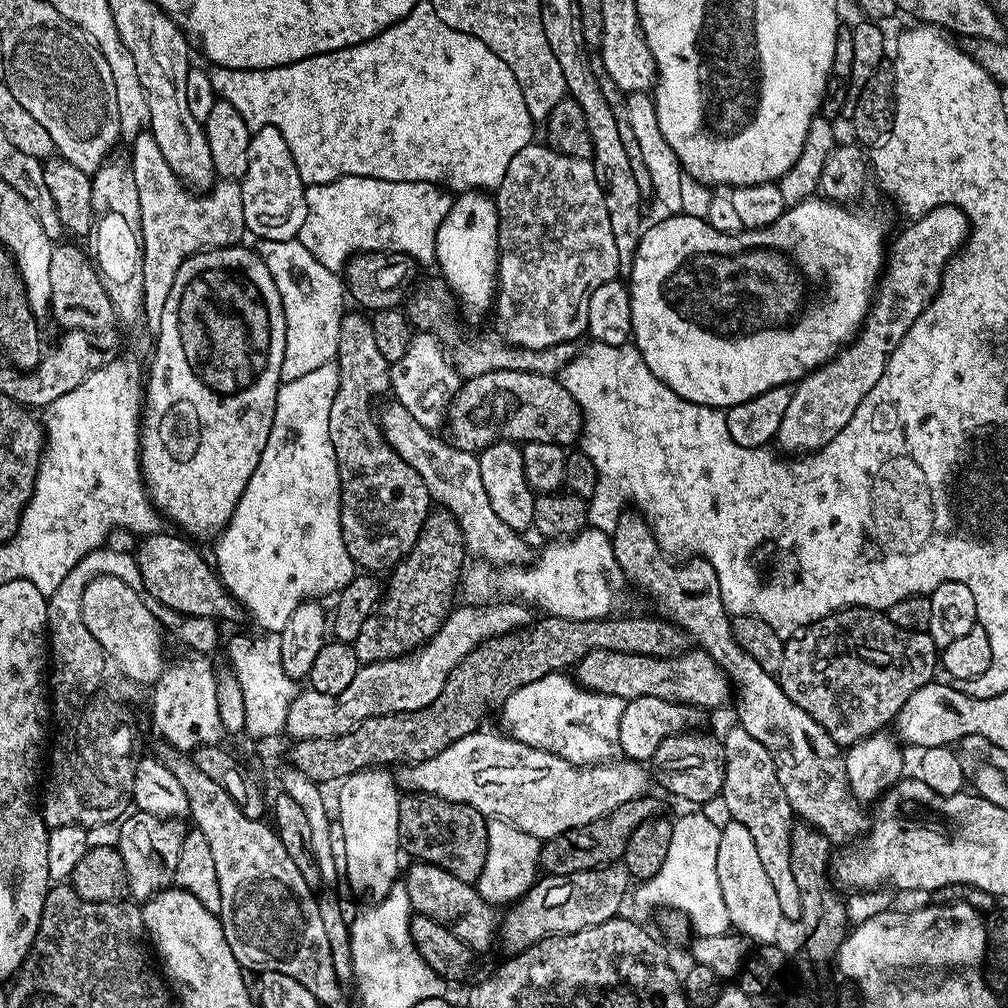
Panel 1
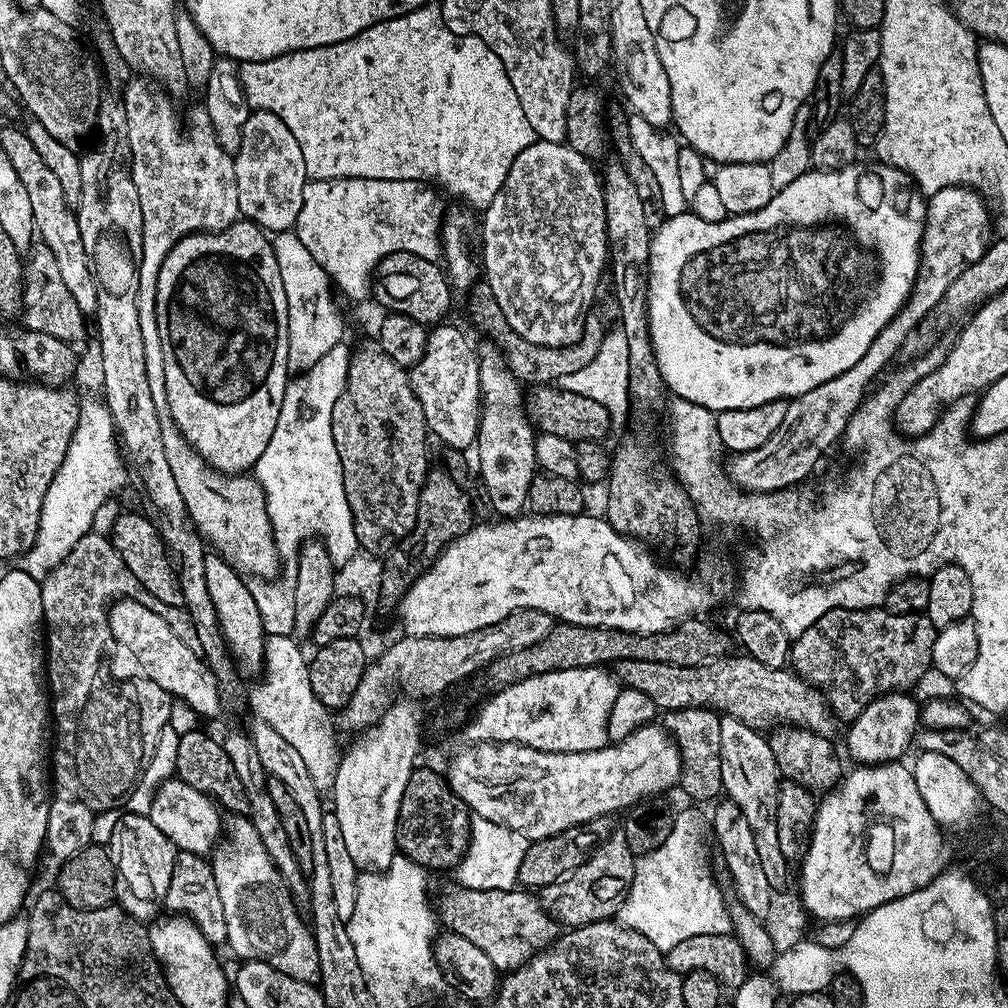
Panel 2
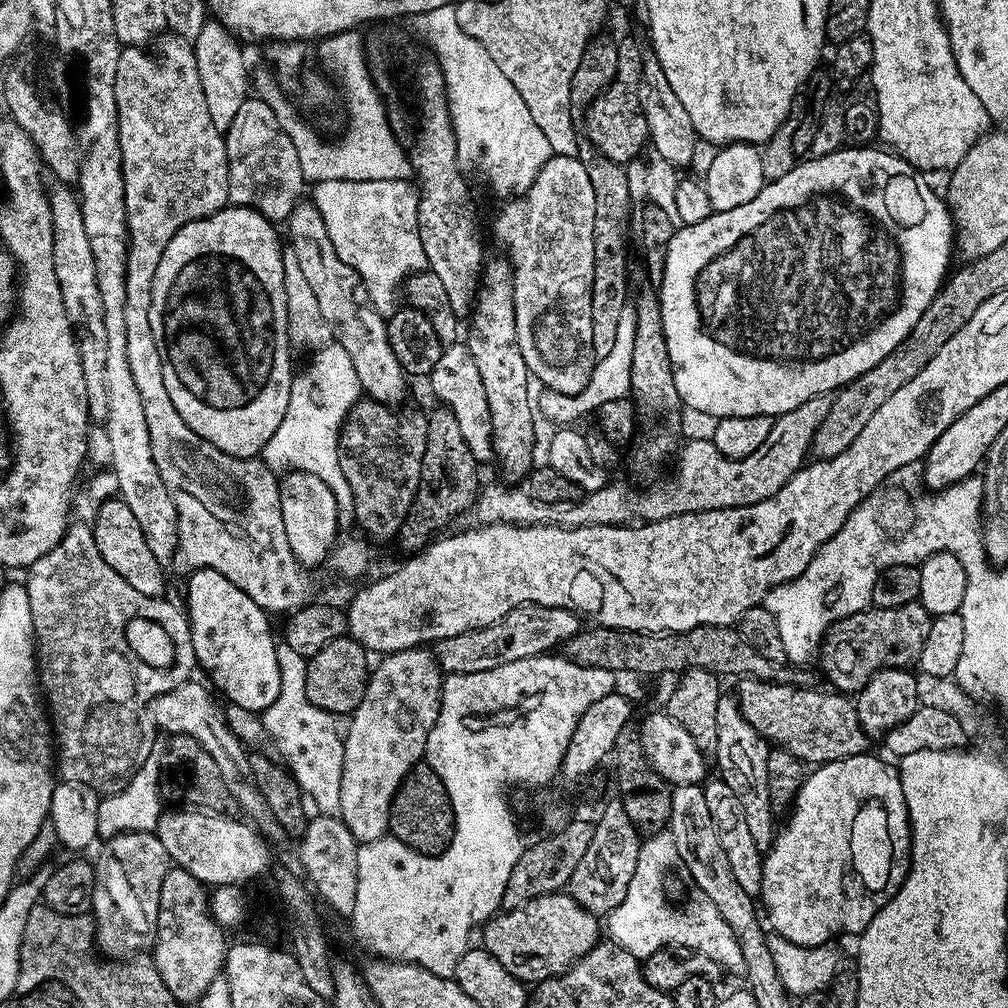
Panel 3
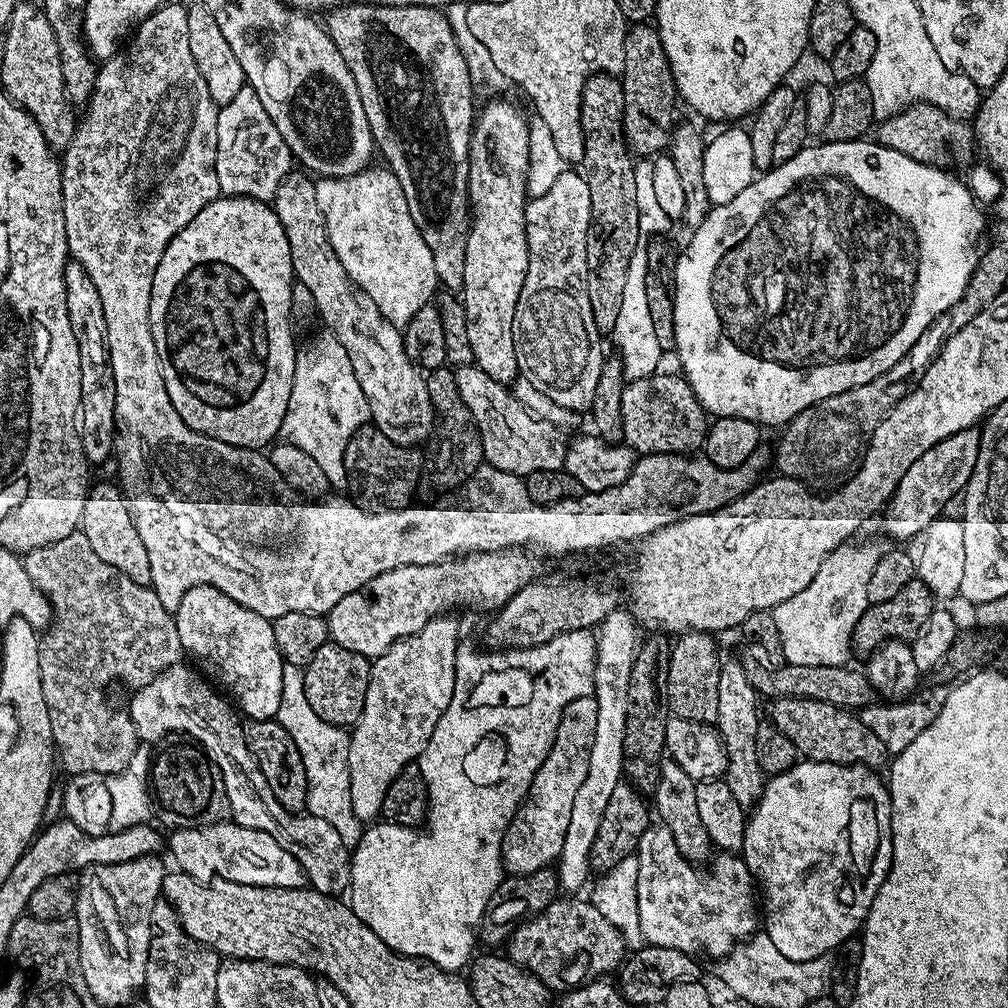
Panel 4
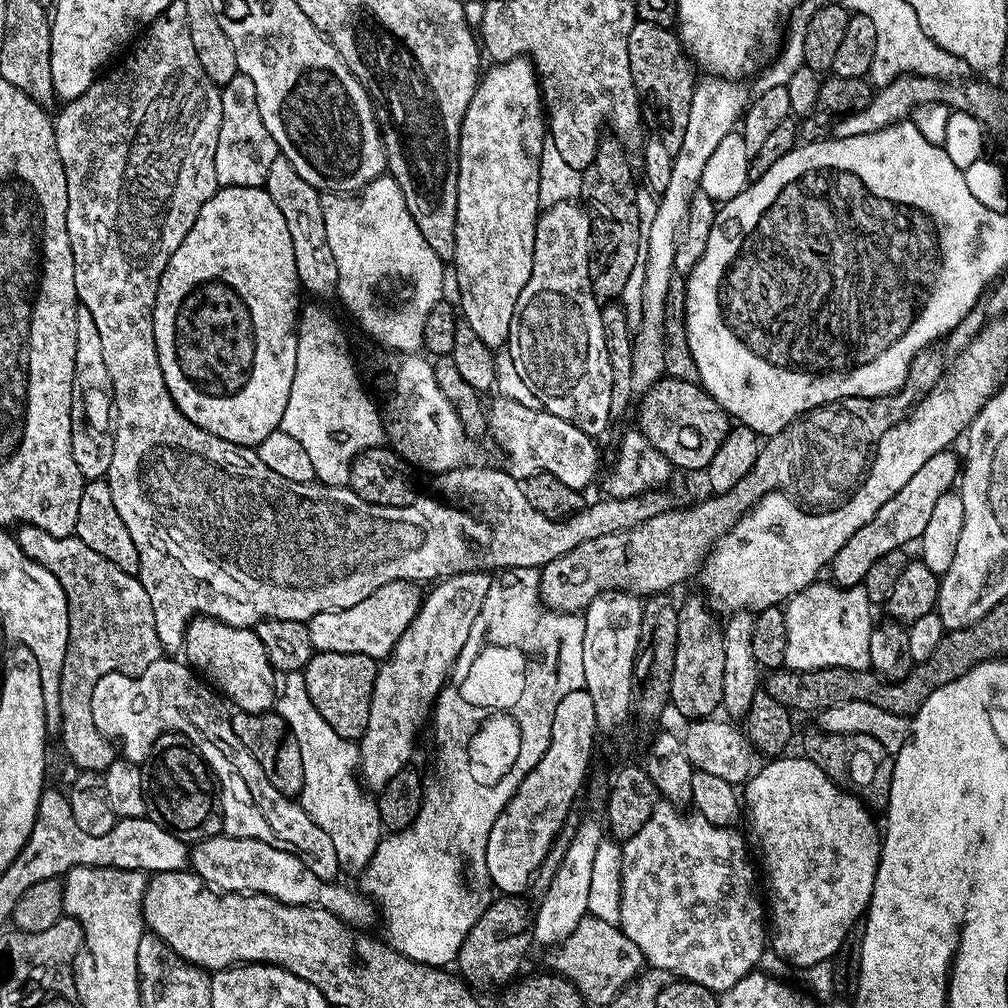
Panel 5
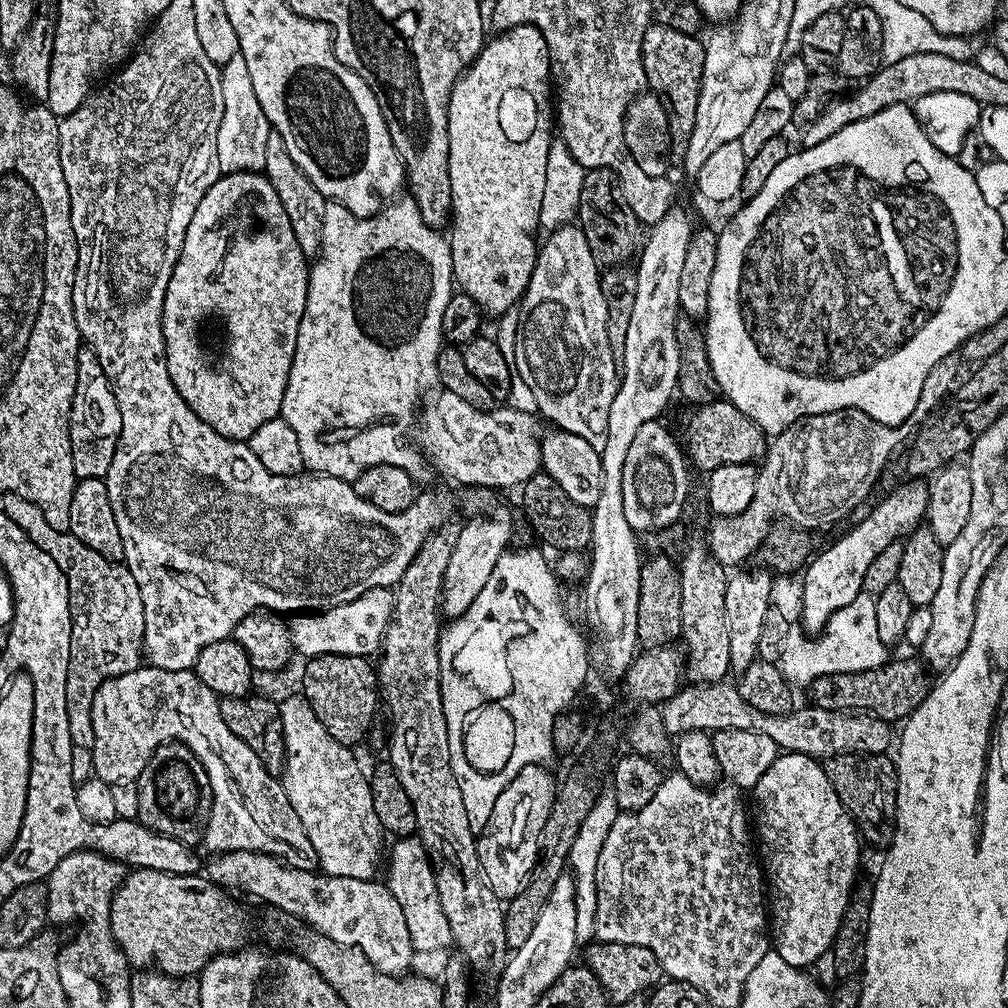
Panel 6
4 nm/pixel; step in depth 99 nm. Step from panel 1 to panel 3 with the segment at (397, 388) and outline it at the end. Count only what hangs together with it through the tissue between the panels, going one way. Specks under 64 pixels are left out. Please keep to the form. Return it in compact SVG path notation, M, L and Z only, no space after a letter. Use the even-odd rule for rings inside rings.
M467 343L449 344L438 358L438 366L434 366L430 377L432 392L439 403L458 418L458 426L462 430L462 438L466 438L466 446L470 446L470 454L474 454L477 462L491 461L492 451L492 419L490 406L486 406L486 386L482 386L482 377L478 375L478 366L474 366L474 358L470 354Z

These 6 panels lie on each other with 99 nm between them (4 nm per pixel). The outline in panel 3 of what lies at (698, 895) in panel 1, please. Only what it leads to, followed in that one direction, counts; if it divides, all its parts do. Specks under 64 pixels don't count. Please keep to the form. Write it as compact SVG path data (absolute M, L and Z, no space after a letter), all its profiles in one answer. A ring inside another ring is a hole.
M662 831L647 837L641 843L638 866L634 866L634 878L630 878L626 896L606 917L606 932L607 935L608 932L612 935L609 936L611 943L619 944L641 962L659 948L680 945L681 948L695 950L713 960L726 972L728 970L736 976L743 977L746 970L741 944L730 926L726 925L722 914L718 914L718 908L710 898L694 896L694 899L685 902L684 908L671 908L664 901L664 896L660 893L664 888L664 880L660 875L672 863L675 865L677 860L676 843L672 840L671 831Z

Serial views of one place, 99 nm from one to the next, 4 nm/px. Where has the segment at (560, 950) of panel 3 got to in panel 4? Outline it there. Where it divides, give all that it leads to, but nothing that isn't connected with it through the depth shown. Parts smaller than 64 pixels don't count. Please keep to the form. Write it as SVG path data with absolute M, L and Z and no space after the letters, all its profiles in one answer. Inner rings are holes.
M557 898L519 924L506 941L507 959L534 974L553 993L563 994L615 973L625 959L624 935L592 905L591 899Z

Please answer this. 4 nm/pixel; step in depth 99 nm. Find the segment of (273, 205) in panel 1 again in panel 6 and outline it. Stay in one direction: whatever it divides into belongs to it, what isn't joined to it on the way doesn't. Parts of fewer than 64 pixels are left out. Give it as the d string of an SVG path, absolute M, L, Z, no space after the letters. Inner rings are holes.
M239 54L230 58L220 68L222 82L222 122L218 126L216 153L221 173L258 172L263 173L266 166L266 142L270 125L266 114L262 114L262 106L258 106L258 94L254 94L254 82L250 78L250 70L246 67L246 58Z

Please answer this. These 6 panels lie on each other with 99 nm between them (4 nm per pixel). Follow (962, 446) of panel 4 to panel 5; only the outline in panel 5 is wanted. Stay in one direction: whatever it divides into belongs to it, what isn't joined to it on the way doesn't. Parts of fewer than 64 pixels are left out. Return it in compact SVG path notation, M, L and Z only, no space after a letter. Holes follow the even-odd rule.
M945 450L934 454L934 458L930 458L930 462L926 462L926 466L922 466L922 470L918 470L918 474L914 474L914 478L910 478L910 482L906 482L906 486L902 486L902 490L898 490L898 494L894 494L894 498L886 502L886 506L882 506L882 510L878 510L876 517L862 526L862 530L855 532L850 542L842 546L842 550L838 550L838 554L830 561L831 579L835 583L842 588L857 587L864 581L871 563L876 559L887 551L903 549L911 540L912 543L919 541L926 530L926 522L930 522L930 513L938 498L942 498L942 494L957 483L962 464L957 453L956 456L954 453L955 451Z

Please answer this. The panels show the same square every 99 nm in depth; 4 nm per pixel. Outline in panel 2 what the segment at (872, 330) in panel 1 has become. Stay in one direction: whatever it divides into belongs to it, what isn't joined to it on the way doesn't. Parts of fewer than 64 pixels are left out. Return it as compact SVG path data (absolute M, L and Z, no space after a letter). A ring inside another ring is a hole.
M955 184L946 190L938 190L931 193L926 200L926 215L924 217L924 233L920 239L920 265L916 271L916 281L912 283L912 289L908 295L907 302L900 307L898 314L882 326L882 334L870 342L870 350L850 366L838 378L830 378L830 382L822 382L822 386L814 386L814 390L806 390L806 394L796 396L788 401L786 418L782 418L782 426L758 446L758 450L749 452L737 452L726 464L726 473L731 483L736 487L744 489L746 492L780 492L783 488L791 488L799 485L799 480L804 480L812 472L812 467L827 454L832 448L832 443L839 441L843 437L846 426L850 418L856 413L869 393L872 379L891 362L892 358L901 353L906 338L920 324L922 318L930 312L942 300L942 294L950 290L950 282L966 270L966 266L974 266L978 258L988 249L990 235L988 236L988 224L990 228L990 216L988 220L988 208L985 197L981 196L974 188Z

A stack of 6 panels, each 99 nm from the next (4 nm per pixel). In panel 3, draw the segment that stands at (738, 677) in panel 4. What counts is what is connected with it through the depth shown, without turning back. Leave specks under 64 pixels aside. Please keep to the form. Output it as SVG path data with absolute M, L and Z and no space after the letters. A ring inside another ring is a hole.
M721 695L718 702L718 746L714 753L716 764L720 767L718 776L726 782L726 786L730 786L730 790L734 790L734 798L742 802L742 811L746 813L746 826L750 826L750 835L761 850L771 848L774 839L774 813L766 770L769 751L768 741L758 734L758 730L754 730L754 726L750 726L750 722L740 712L740 701L735 695Z

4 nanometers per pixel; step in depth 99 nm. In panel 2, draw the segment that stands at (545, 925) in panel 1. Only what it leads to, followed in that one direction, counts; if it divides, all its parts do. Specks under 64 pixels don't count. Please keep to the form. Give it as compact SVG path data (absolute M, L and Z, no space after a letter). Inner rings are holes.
M613 830L603 837L602 842L595 845L587 862L578 866L571 876L565 876L563 880L546 886L539 893L538 899L557 925L567 926L569 929L581 928L584 924L593 924L599 920L613 919L619 913L634 882L636 861L637 857L632 855L622 832Z

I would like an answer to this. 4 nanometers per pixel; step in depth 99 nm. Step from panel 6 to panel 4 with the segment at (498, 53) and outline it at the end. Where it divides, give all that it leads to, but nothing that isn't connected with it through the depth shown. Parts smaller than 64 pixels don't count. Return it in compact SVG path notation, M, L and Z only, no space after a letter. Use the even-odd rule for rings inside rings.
M496 100L484 108L484 113L477 115L472 130L472 141L470 142L470 170L468 171L468 203L470 205L470 223L468 226L468 237L466 238L466 266L462 266L462 303L466 314L466 335L470 338L470 350L476 367L482 369L490 378L498 383L508 386L517 379L520 367L516 357L516 307L520 301L520 295L526 282L528 273L528 243L526 242L526 214L525 206L528 205L528 126L529 117L524 117L514 105L508 100Z

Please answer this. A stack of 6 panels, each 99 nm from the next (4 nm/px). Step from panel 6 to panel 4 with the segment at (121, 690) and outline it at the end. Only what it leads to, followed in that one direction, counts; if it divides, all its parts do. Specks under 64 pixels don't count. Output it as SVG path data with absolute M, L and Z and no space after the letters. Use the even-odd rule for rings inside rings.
M180 662L173 664L165 672L153 676L151 680L139 685L133 691L136 693L133 694L132 701L126 705L126 711L136 727L137 737L144 742L160 742L165 739L166 732L183 733L185 737L194 737L195 743L199 744L212 759L220 756L228 758L240 771L241 776L252 779L264 815L278 823L276 840L298 859L309 887L327 896L339 897L347 893L350 888L348 879L350 849L340 843L338 830L331 826L330 822L322 822L322 818L317 816L287 811L282 802L278 802L278 798L274 797L274 793L270 790L270 785L266 783L266 778L262 778L258 762L254 760L246 746L242 720L234 711L233 705L219 691L214 690L213 685L199 671L191 672L182 665Z

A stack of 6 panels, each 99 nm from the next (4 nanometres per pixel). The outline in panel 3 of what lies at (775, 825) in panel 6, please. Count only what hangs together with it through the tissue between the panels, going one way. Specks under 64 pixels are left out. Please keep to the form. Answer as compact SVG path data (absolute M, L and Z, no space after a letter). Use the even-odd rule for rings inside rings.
M863 752L857 756L832 760L829 764L813 767L805 775L804 784L796 795L796 803L791 805L790 811L787 813L788 825L781 832L779 829L775 833L771 848L763 853L764 865L762 866L762 886L760 887L759 899L762 901L767 923L770 928L770 923L772 923L771 931L775 935L796 943L798 947L816 947L819 944L826 944L835 941L837 939L835 936L840 936L843 932L848 936L853 935L852 937L863 932L864 927L874 918L876 911L900 889L902 882L908 876L912 850L912 830L908 823L908 807L902 792L900 770L895 763L887 764L882 757L872 755Z

